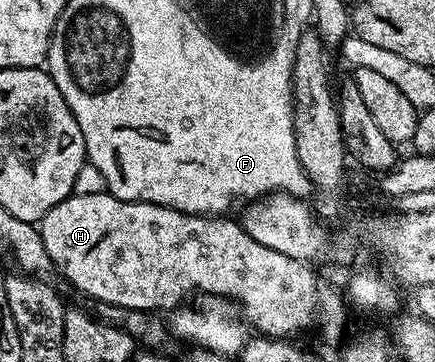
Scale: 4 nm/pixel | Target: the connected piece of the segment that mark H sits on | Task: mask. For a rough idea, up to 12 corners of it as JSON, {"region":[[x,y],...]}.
{"region":[[72,194],[38,225],[99,304],[194,292],[264,337],[342,338],[348,305],[238,219]]}

